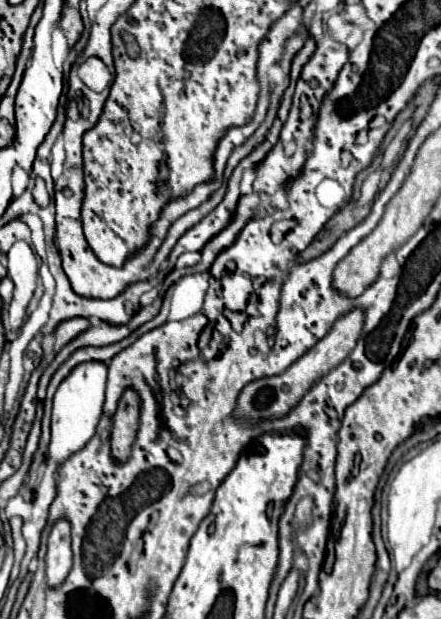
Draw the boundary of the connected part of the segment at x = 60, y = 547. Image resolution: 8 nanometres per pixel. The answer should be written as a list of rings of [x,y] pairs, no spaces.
[[[58,519],[48,537],[46,553],[46,577],[50,587],[58,587],[72,567],[70,551],[70,523],[68,519]]]

